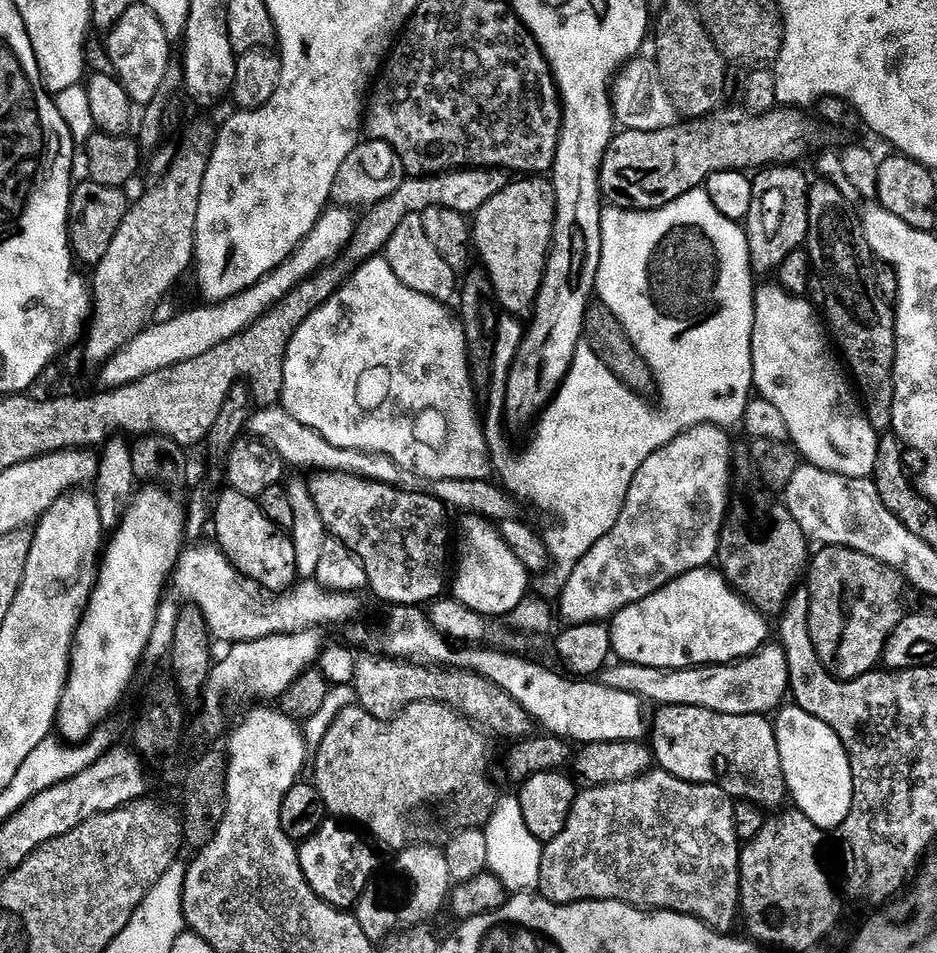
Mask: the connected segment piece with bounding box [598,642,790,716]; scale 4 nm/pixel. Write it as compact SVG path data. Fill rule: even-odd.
M765 643L759 652L753 652L742 660L698 668L655 668L616 662L605 667L598 679L600 683L610 686L610 690L634 694L649 705L673 704L676 710L705 708L718 714L739 716L772 714L785 703L784 695L787 697L790 692L788 655L784 653L783 647L773 644Z

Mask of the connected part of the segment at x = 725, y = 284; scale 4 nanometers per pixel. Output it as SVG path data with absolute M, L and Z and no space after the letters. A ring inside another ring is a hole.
M703 187L688 192L682 198L670 202L661 208L655 208L653 212L634 212L631 208L605 207L601 214L602 250L600 272L597 274L596 292L598 300L620 319L619 326L639 349L641 355L648 360L655 375L658 377L662 388L668 391L672 399L672 412L684 423L684 426L697 424L719 424L721 428L731 429L731 424L736 424L748 415L748 406L754 399L754 371L752 368L752 342L756 331L756 297L754 295L754 252L748 249L748 236L743 232L741 225L735 220L726 218L716 208L712 197ZM672 230L672 240L668 240L666 252L662 252L664 260L648 260L656 242L664 240L666 234Z

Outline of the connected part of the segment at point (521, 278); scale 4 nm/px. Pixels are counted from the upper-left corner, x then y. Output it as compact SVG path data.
M516 178L503 188L498 194L494 194L494 198L490 198L490 202L486 202L486 206L482 206L482 210L474 213L474 220L476 220L476 248L480 251L479 262L487 271L488 279L490 281L491 291L496 291L496 296L500 299L500 304L508 312L513 312L516 316L524 316L533 311L536 307L536 297L543 286L546 269L548 266L548 257L552 251L553 228L556 220L556 190L552 187L551 179L548 178Z

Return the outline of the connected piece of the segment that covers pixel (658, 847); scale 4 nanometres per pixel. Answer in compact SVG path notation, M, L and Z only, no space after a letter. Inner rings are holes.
M654 770L630 782L585 787L585 792L583 789L577 795L576 805L572 808L574 822L569 823L560 837L551 841L550 859L542 869L543 895L547 899L553 900L555 904L578 904L582 900L620 900L623 904L635 904L648 910L682 912L686 916L694 916L697 920L703 920L705 924L715 928L718 932L731 933L735 929L732 927L735 926L736 920L738 924L738 913L741 911L740 876L728 876L728 872L724 872L724 868L728 868L728 864L732 864L732 868L740 868L742 841L739 837L732 840L732 832L724 832L724 828L716 828L716 824L712 824L712 828L704 828L704 820L696 820L696 816L700 816L700 812L704 812L704 808L708 808L708 804L700 804L700 800L696 800L696 796L700 796L700 784L694 788L684 788L684 782L676 784L676 781L678 778L674 778L668 772L665 776L659 776Z

